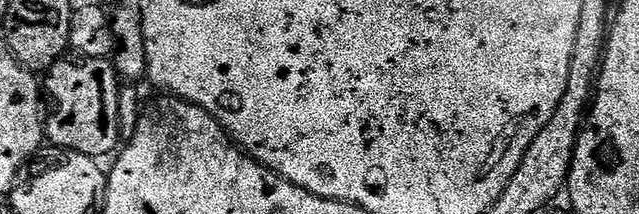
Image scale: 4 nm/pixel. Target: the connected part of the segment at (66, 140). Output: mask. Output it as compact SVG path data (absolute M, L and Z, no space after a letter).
M99 57L76 59L76 62L68 60L55 61L46 71L45 77L48 78L43 78L42 81L47 100L49 97L56 104L56 114L52 118L49 116L46 121L47 140L53 141L60 149L68 149L64 151L69 154L81 153L83 157L101 159L100 157L106 156L107 153L115 154L122 141L119 129L119 97L122 85L118 80L116 68L111 60Z

